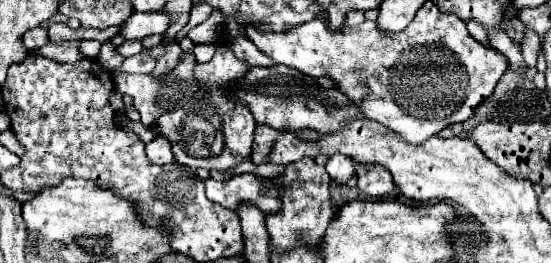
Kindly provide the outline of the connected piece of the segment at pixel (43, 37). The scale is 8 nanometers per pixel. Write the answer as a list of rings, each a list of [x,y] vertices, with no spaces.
[[[41,27],[41,29],[31,29],[25,37],[23,37],[23,43],[25,43],[25,47],[29,49],[29,51],[33,51],[33,49],[39,49],[39,47],[43,47],[43,45],[47,45],[49,43],[49,37],[47,37],[47,31]]]

